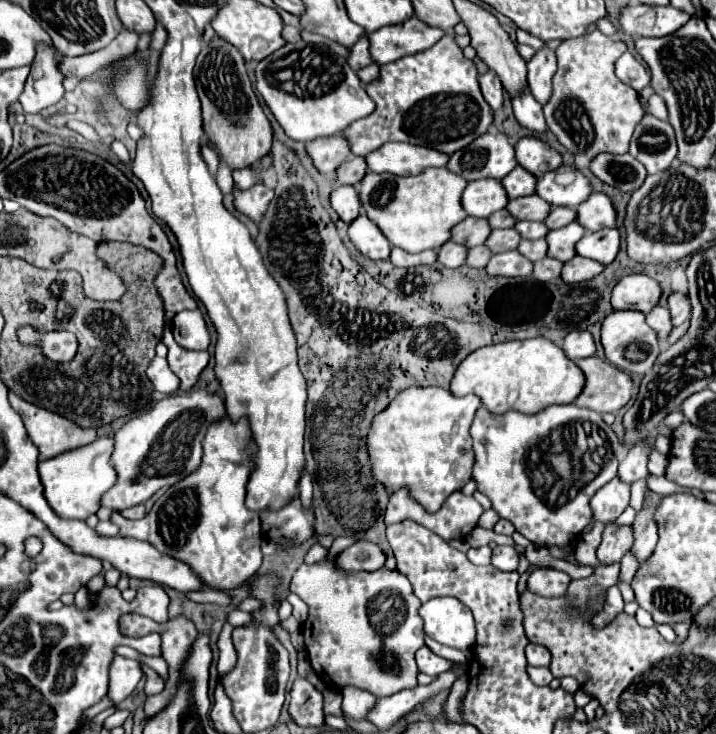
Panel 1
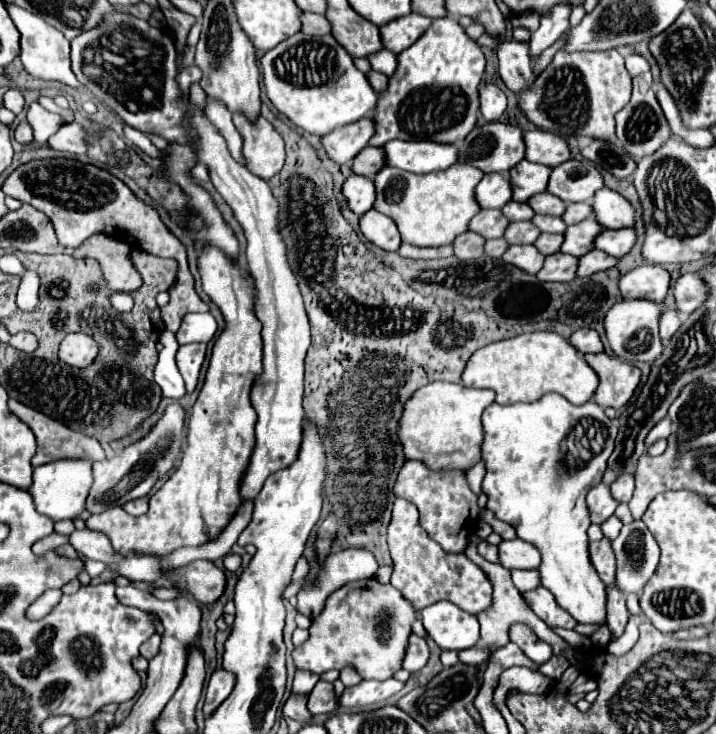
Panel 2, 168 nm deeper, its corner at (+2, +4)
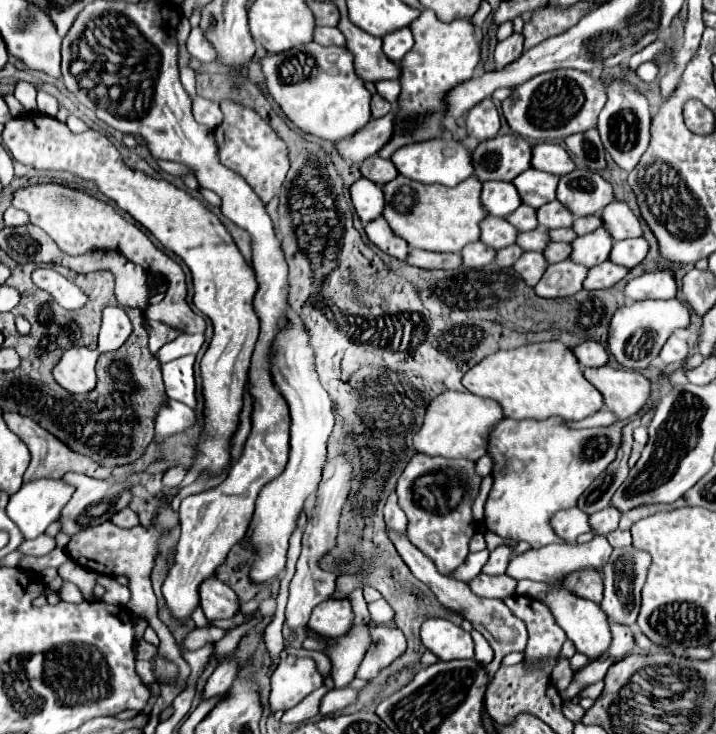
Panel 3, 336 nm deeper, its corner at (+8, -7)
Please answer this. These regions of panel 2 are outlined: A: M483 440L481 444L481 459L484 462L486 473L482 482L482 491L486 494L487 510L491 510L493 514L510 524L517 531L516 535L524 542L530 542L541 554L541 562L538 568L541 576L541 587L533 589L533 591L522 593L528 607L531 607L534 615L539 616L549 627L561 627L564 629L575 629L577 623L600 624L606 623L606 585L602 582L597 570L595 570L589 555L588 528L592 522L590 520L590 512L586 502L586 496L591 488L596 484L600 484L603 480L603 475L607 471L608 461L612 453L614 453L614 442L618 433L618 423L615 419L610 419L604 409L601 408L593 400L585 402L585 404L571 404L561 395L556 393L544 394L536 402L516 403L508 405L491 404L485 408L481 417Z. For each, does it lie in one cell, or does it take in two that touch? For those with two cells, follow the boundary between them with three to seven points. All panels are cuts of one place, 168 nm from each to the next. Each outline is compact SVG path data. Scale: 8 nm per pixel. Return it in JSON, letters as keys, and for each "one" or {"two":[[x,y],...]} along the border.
{"A":{"two":[[541,587],[543,586],[578,622]]}}

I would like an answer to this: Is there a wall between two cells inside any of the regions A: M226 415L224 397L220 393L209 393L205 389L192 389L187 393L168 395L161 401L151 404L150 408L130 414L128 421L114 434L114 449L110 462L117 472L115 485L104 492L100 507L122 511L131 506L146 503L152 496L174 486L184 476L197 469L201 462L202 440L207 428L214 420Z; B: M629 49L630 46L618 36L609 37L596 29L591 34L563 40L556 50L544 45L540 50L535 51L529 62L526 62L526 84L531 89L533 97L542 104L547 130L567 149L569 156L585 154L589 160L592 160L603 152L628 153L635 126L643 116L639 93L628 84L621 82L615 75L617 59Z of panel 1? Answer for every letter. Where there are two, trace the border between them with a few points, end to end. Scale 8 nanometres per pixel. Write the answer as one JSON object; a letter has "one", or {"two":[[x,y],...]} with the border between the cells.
{"A":"one","B":{"two":[[555,50],[557,67],[551,78],[550,95],[542,105]]}}

